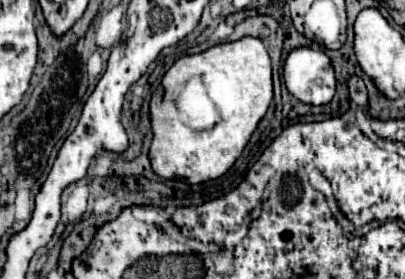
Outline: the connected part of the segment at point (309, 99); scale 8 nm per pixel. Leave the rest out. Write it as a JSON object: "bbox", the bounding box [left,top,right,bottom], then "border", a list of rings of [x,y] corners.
{"bbox":[283,49,335,105],"border":[[[293,49],[283,65],[283,79],[293,97],[309,105],[325,105],[335,95],[335,73],[325,51]]]}

